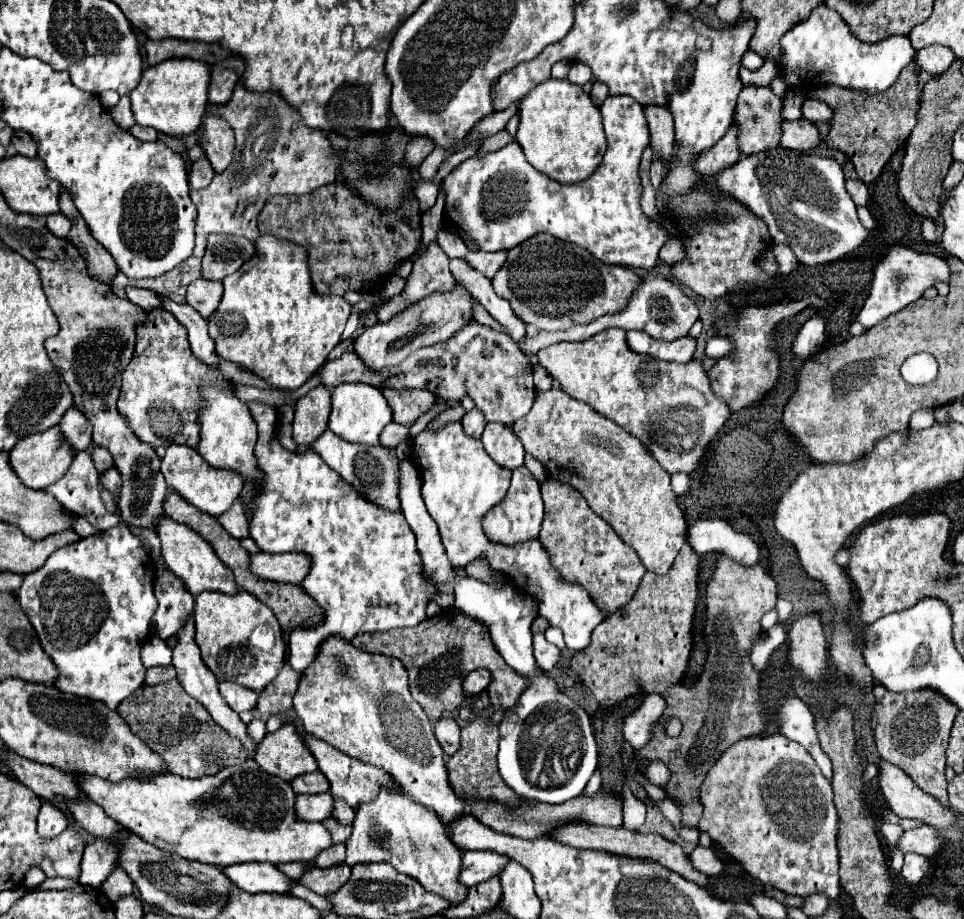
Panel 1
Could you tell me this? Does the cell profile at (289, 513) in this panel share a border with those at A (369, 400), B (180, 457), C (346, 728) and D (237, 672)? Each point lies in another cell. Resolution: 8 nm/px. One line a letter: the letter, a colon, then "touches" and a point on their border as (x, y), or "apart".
A: apart
B: touches (241, 488)
C: touches (319, 645)
D: touches (287, 650)

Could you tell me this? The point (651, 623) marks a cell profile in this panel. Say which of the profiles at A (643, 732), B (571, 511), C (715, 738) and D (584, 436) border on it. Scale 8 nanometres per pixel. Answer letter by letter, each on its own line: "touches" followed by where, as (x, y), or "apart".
A: touches (651, 693)
B: touches (631, 597)
C: touches (671, 686)
D: touches (671, 565)

